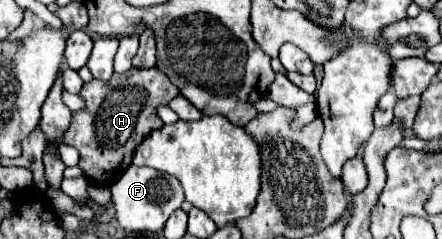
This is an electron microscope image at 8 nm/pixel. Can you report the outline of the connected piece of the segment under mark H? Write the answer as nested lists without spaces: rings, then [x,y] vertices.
[[[132,67],[130,73],[114,73],[110,81],[92,79],[90,83],[84,83],[80,95],[86,101],[86,109],[72,115],[62,141],[80,151],[78,167],[84,171],[88,181],[110,185],[132,163],[134,149],[142,143],[142,137],[152,129],[162,127],[156,107],[176,97],[178,89],[156,67],[146,71]]]

